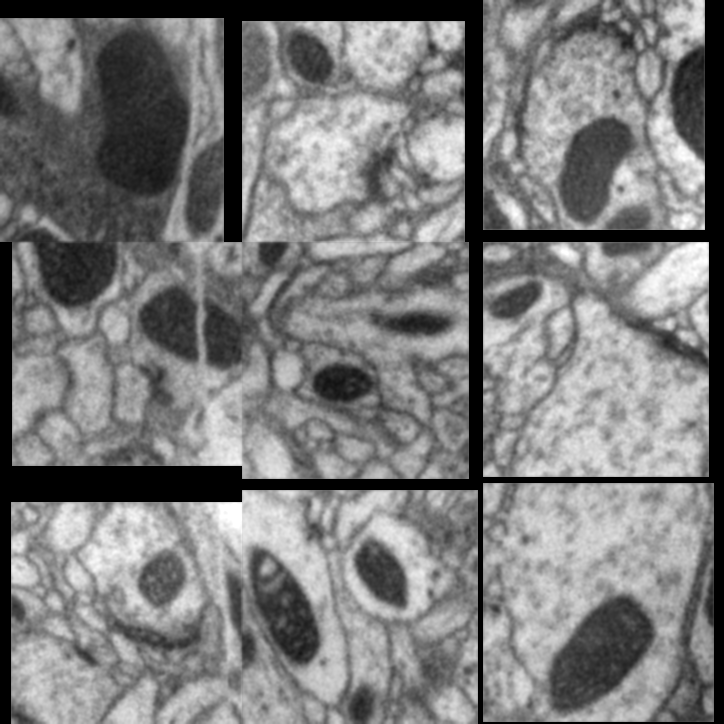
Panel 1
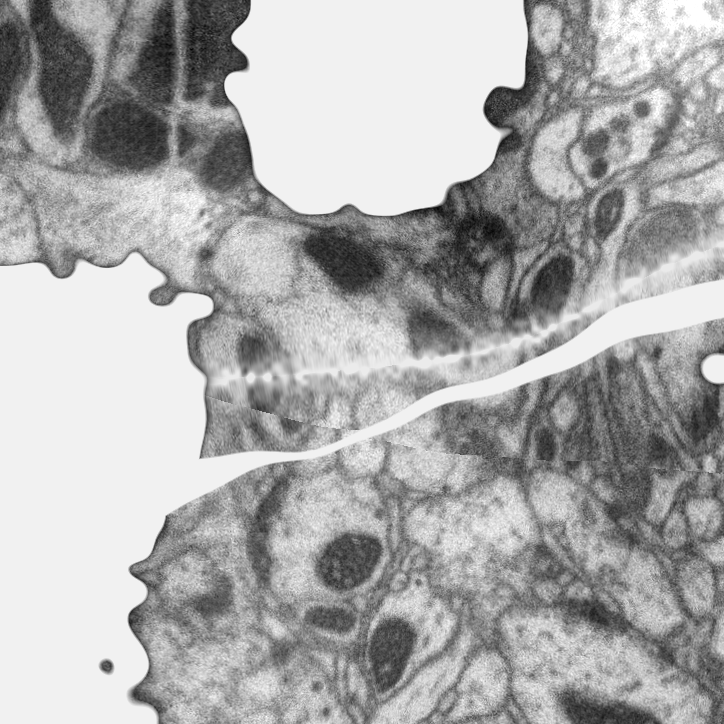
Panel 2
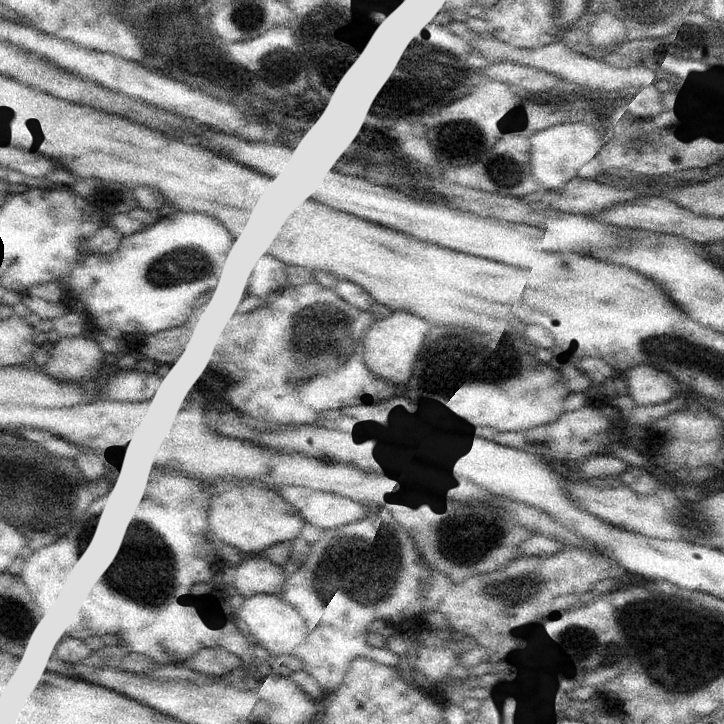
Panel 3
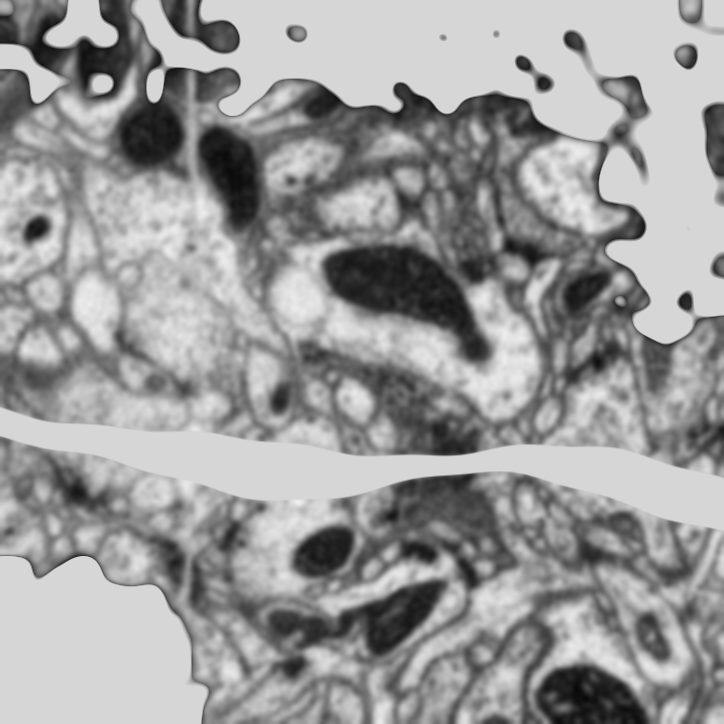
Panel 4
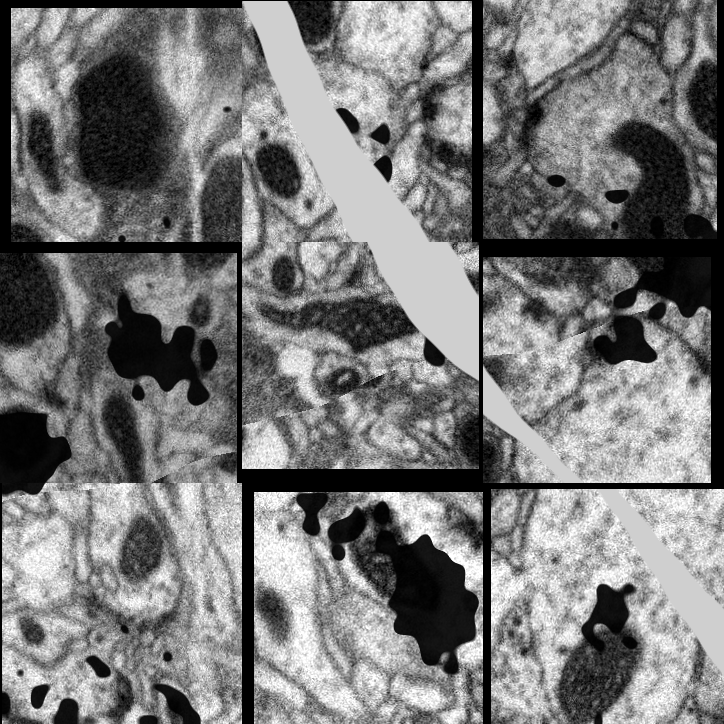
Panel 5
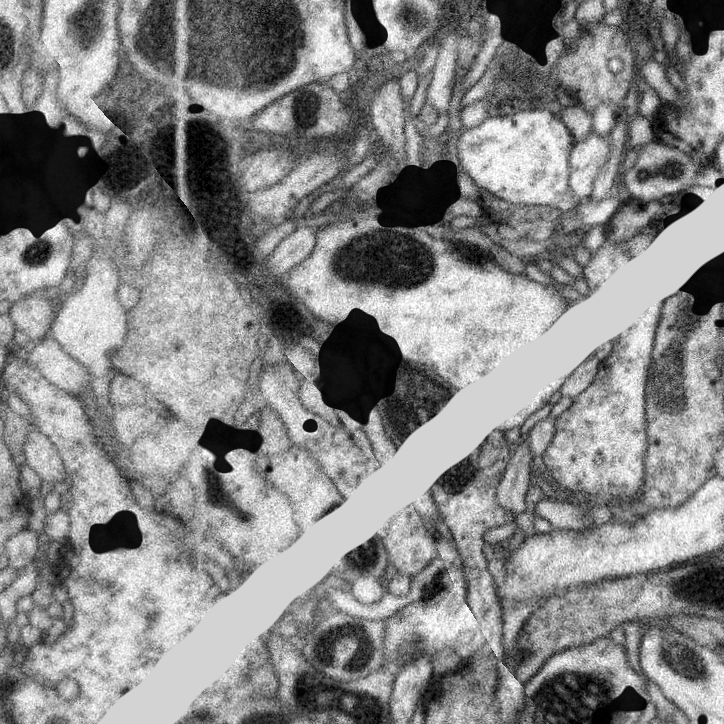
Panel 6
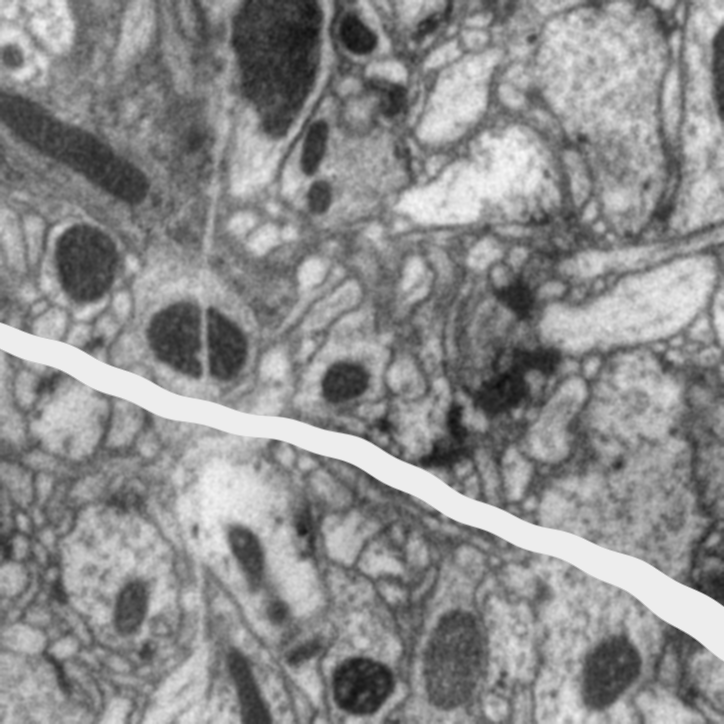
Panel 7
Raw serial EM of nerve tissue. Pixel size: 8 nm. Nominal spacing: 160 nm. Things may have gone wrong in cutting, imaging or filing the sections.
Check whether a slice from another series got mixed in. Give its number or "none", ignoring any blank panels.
3

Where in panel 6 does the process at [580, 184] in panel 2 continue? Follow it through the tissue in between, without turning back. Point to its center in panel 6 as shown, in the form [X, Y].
[524, 156]

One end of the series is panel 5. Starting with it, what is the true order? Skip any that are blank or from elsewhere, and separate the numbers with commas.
5, 1, 7, 6, 4, 2

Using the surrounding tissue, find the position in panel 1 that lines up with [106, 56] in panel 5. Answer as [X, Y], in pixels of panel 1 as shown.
[114, 35]

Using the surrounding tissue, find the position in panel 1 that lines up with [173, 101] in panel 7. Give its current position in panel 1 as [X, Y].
[150, 102]

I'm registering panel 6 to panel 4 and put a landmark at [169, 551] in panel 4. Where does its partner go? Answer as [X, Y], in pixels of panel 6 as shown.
[180, 525]

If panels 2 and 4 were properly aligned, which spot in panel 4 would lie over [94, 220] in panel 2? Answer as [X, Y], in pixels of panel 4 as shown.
[129, 206]

